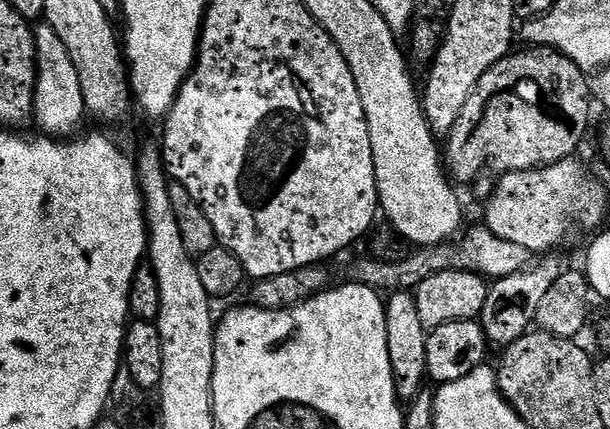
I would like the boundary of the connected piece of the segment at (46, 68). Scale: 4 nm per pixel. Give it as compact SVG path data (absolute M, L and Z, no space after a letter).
M40 25L34 30L36 36L36 91L32 105L34 122L44 129L41 131L45 135L72 136L79 131L76 129L79 128L80 121L86 118L82 83L78 81L78 68L74 68L74 60L70 60L70 52L66 52L66 44L62 44L58 32L54 32L50 25Z

